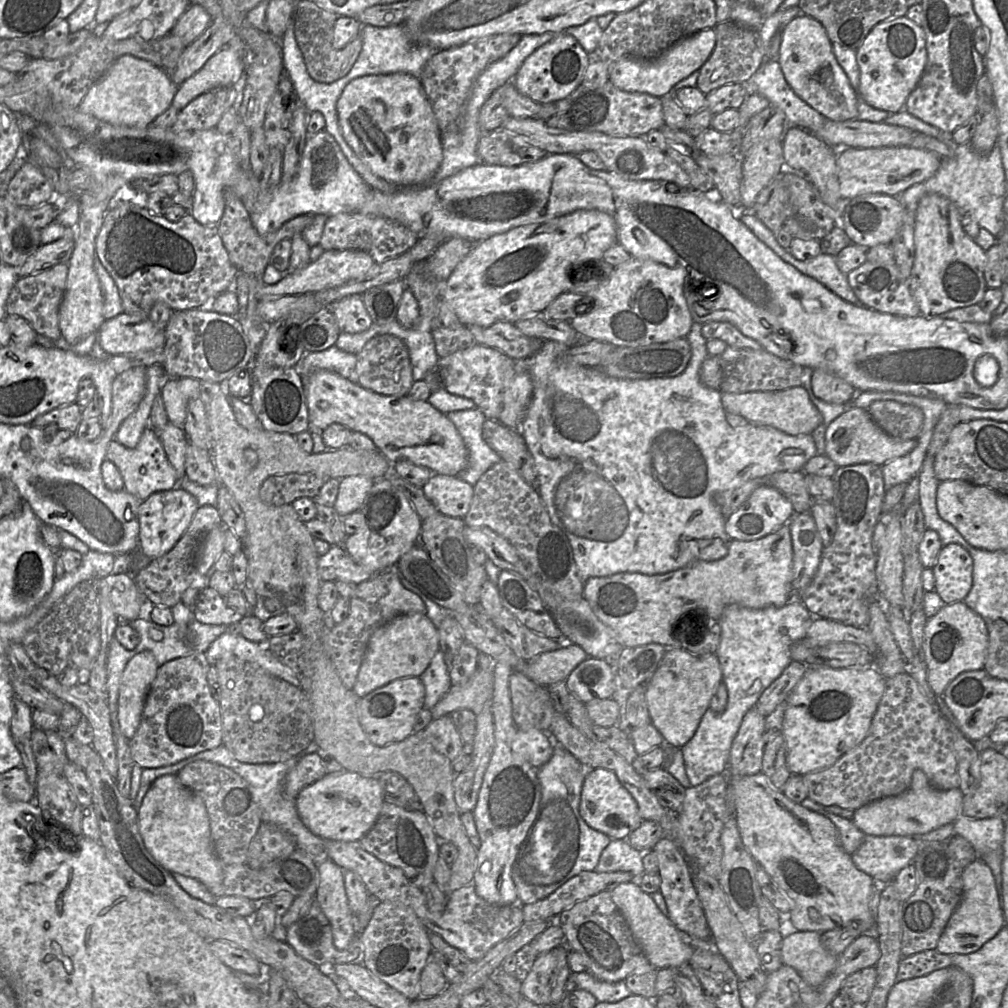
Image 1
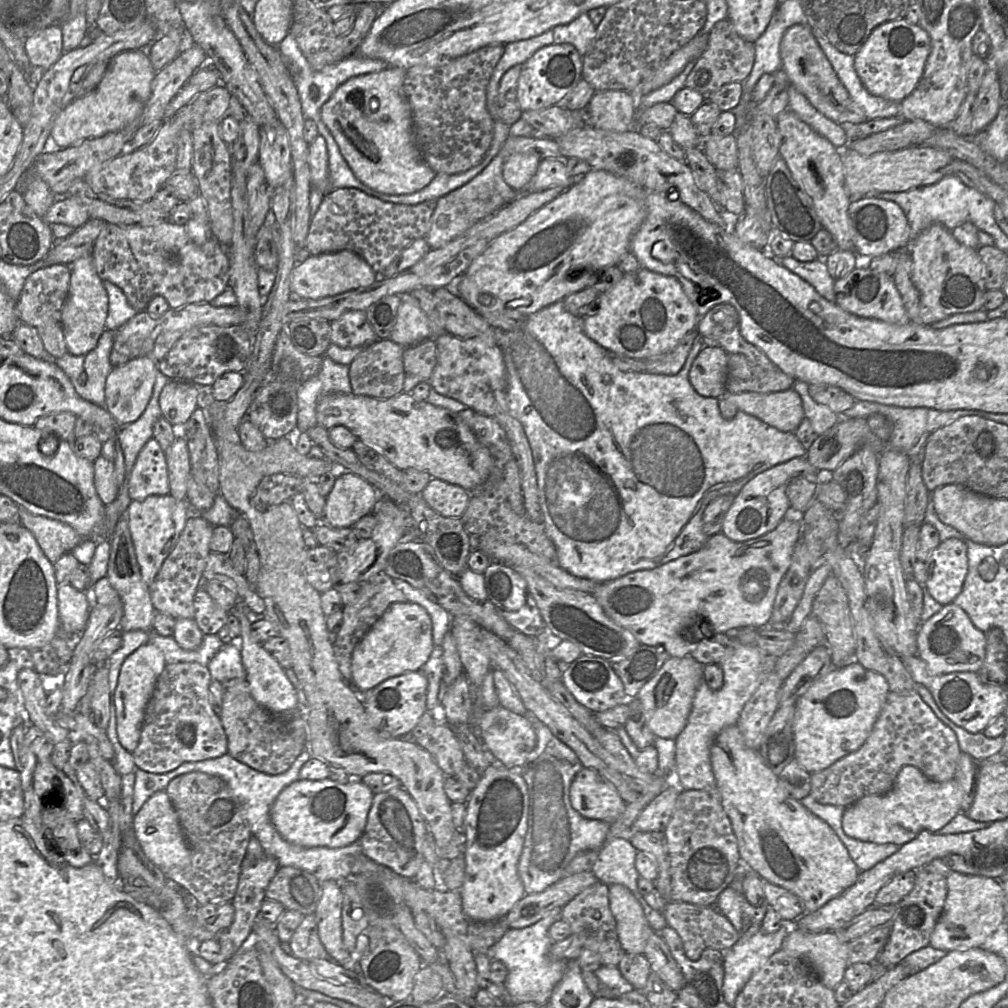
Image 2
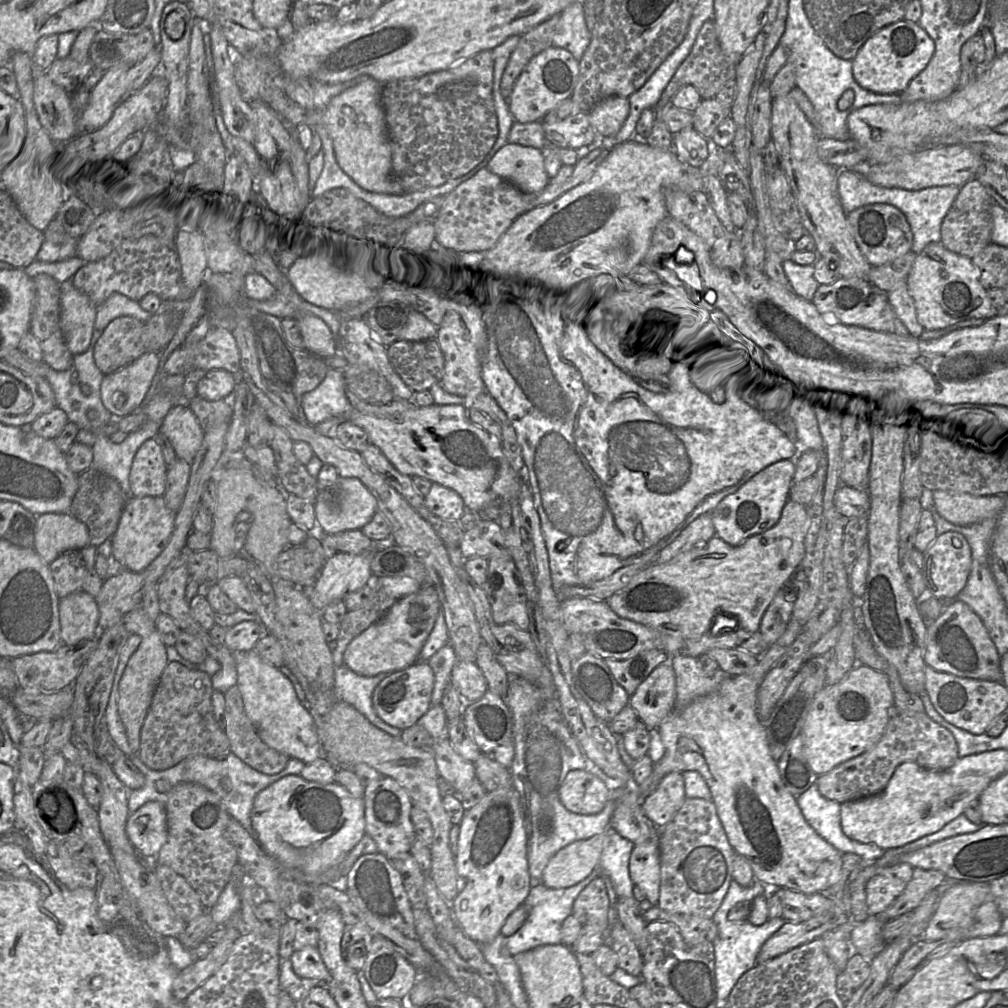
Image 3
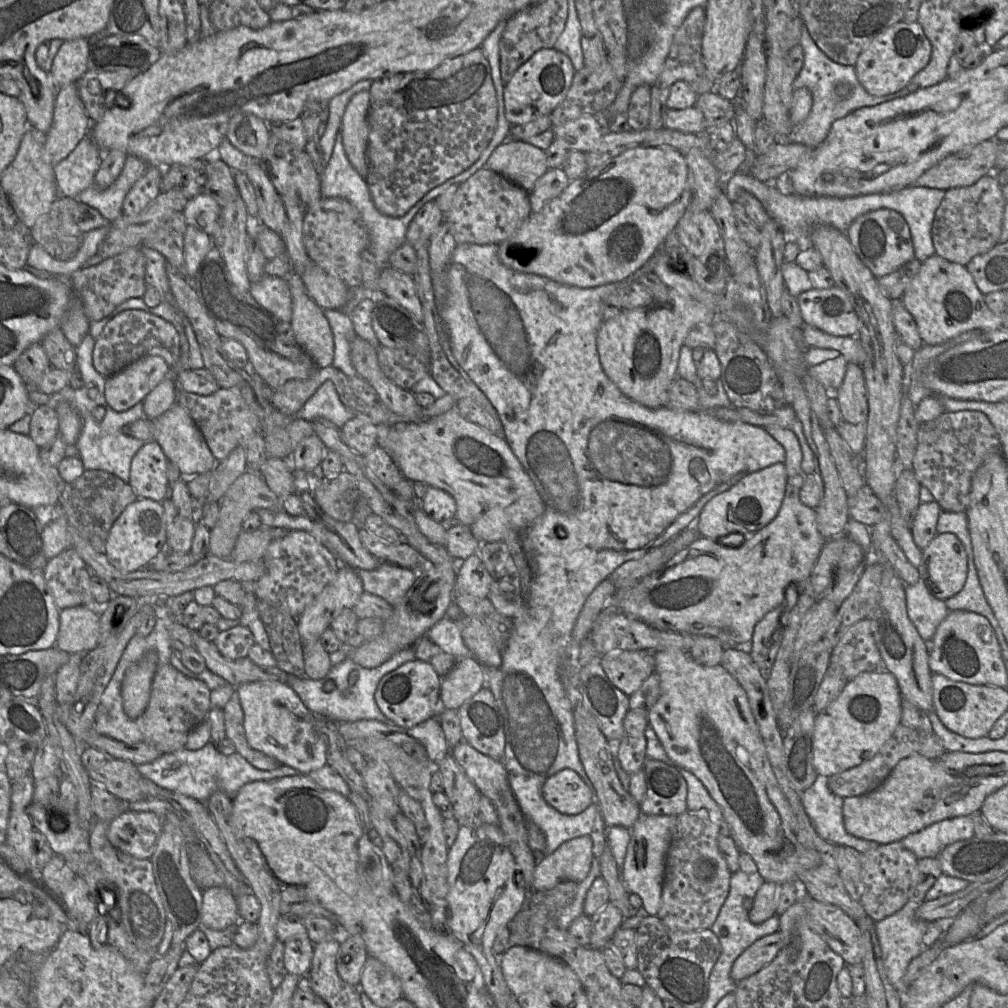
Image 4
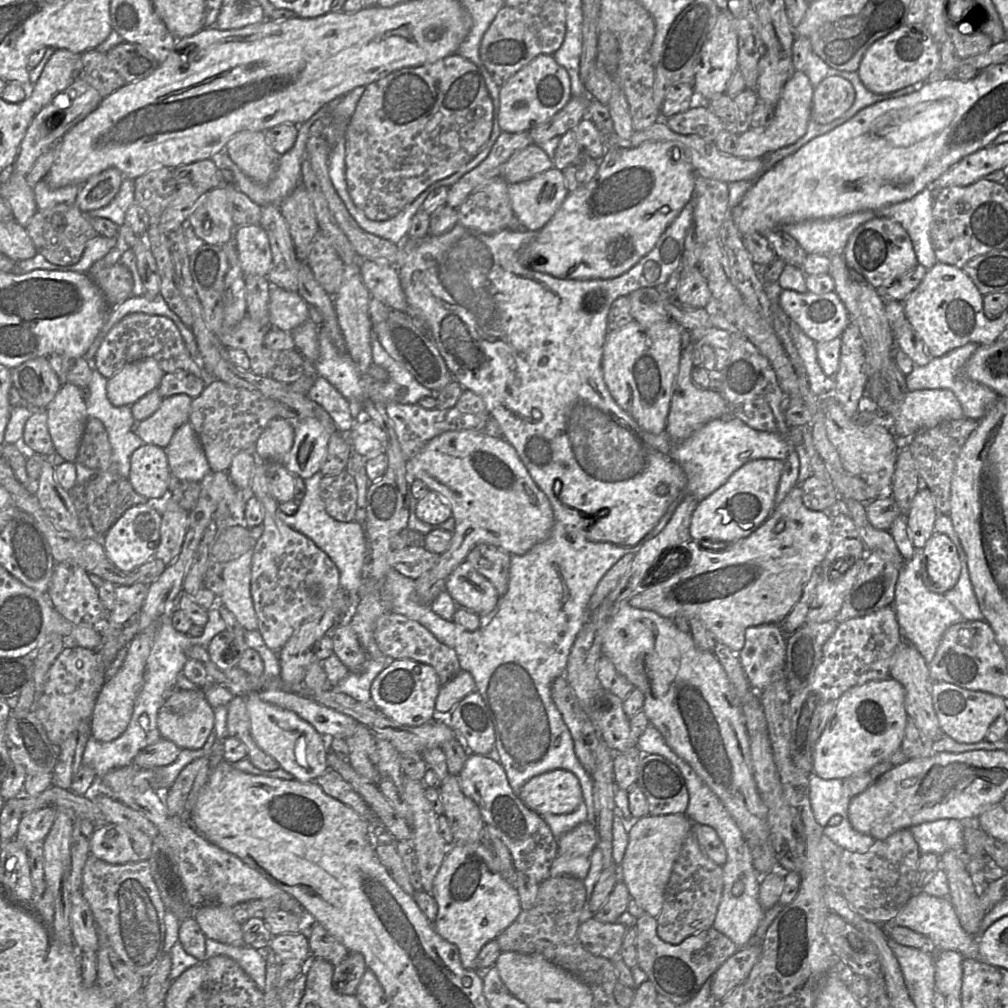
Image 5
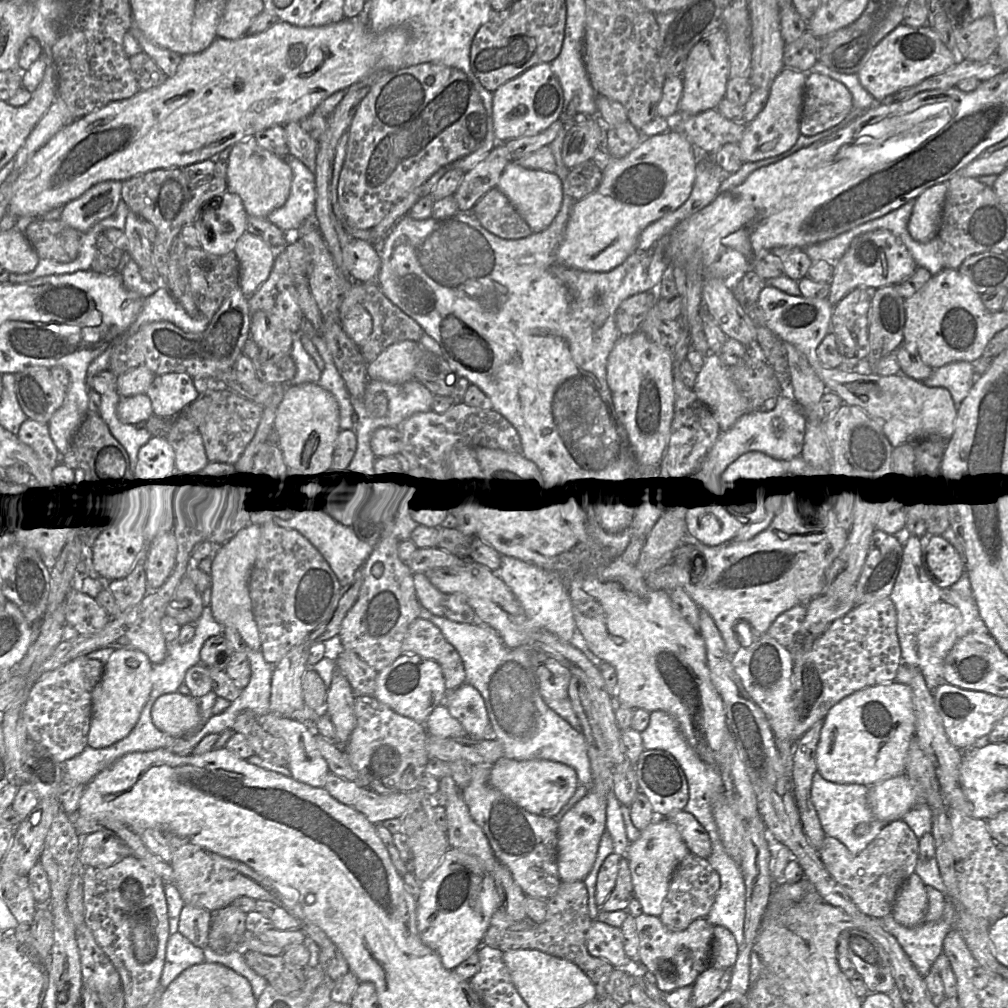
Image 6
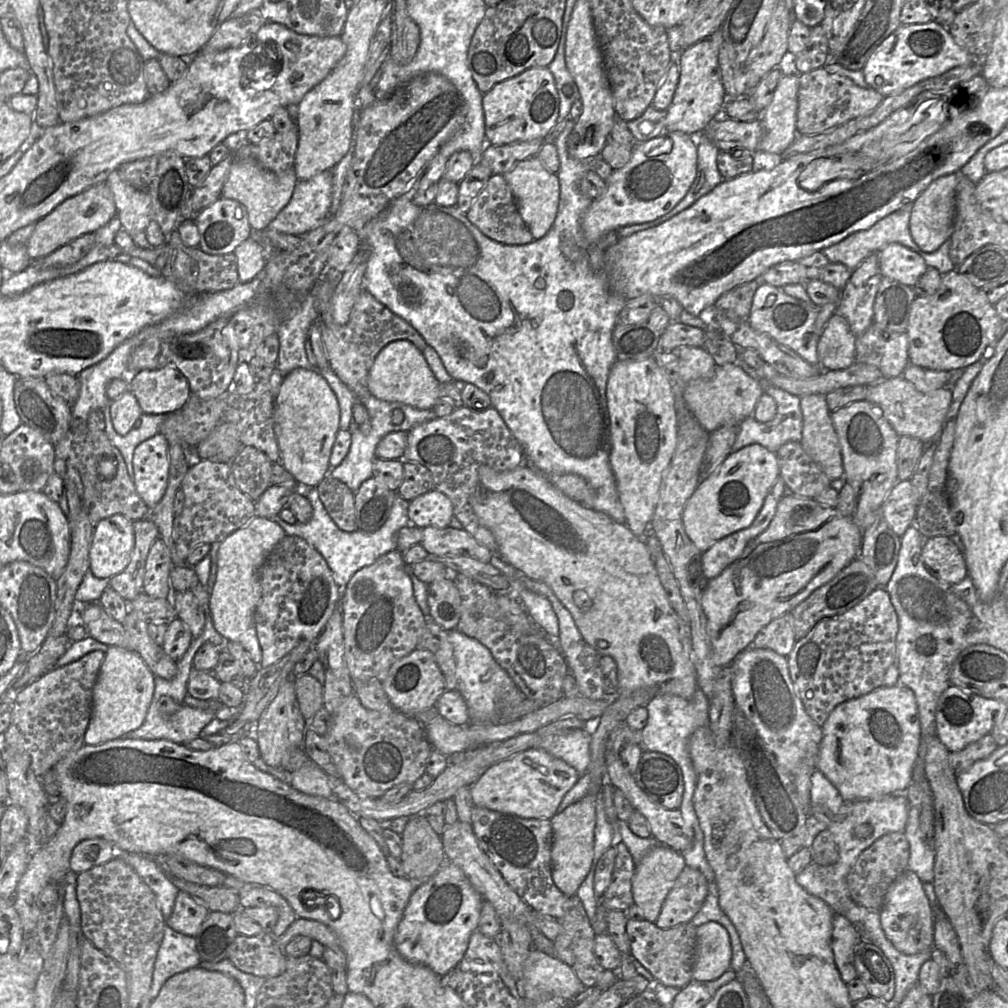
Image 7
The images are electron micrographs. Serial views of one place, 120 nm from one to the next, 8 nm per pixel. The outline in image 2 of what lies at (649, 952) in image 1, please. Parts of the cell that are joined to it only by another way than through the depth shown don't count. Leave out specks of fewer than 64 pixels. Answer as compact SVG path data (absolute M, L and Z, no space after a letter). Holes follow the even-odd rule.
M614 884L609 887L609 904L623 950L626 953L643 954L653 929L638 900L626 886Z

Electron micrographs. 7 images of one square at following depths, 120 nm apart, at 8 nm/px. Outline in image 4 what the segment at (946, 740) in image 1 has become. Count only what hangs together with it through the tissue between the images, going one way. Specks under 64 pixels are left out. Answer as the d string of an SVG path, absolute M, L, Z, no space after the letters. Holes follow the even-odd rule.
M900 724L889 741L875 756L856 767L829 777L828 787L833 794L843 799L861 796L874 791L882 785L898 762L904 758L923 756L929 759L936 759L945 752L948 751L945 750L941 740L933 732L923 732Z

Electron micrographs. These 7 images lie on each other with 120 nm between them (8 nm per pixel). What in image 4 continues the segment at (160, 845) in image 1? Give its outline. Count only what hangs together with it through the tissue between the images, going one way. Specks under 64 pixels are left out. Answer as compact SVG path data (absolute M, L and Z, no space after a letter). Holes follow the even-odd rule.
M126 810L108 825L110 843L137 859L150 859L162 831L163 821L149 811Z

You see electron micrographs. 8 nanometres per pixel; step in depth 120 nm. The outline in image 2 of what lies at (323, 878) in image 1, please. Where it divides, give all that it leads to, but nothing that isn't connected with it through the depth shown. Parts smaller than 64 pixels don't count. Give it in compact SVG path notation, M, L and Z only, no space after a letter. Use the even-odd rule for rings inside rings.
M326 881L322 883L321 896L315 911L320 941L330 957L339 964L350 959L350 953L343 944L343 899L341 883Z

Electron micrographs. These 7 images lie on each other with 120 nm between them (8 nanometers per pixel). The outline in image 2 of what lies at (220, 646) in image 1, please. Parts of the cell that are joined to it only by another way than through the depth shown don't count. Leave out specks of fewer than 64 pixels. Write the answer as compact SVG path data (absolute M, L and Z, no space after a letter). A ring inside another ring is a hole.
M239 643L223 645L208 664L211 678L223 683L234 678L246 679Z

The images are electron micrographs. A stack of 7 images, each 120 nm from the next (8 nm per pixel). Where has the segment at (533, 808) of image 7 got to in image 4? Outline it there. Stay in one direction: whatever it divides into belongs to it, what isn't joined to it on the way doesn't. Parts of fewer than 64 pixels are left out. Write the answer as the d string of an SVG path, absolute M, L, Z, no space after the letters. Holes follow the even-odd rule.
M563 769L546 780L542 787L545 801L560 813L577 815L595 802L595 794L577 772Z

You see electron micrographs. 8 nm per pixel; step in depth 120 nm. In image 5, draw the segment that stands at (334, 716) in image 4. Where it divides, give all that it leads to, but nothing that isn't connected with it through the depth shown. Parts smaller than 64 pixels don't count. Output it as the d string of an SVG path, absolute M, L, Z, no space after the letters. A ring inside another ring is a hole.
M368 657L360 672L349 672L345 678L330 689L346 694L361 703L369 704L371 703L370 689L373 681L392 661L394 659L389 657L378 660Z

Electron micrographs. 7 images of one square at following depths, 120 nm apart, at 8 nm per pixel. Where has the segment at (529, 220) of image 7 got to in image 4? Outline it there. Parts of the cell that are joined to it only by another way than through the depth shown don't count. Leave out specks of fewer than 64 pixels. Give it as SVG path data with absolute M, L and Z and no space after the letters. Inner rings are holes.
M563 168L549 169L529 192L532 213L541 211L546 203L559 196L569 185L569 181Z

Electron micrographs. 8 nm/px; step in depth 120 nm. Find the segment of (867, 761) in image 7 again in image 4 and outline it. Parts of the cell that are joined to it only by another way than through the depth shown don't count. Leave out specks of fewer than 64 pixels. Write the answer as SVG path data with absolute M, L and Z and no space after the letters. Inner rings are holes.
M883 666L849 680L839 696L815 716L812 763L816 773L829 778L875 756L900 725L902 699L895 677Z

